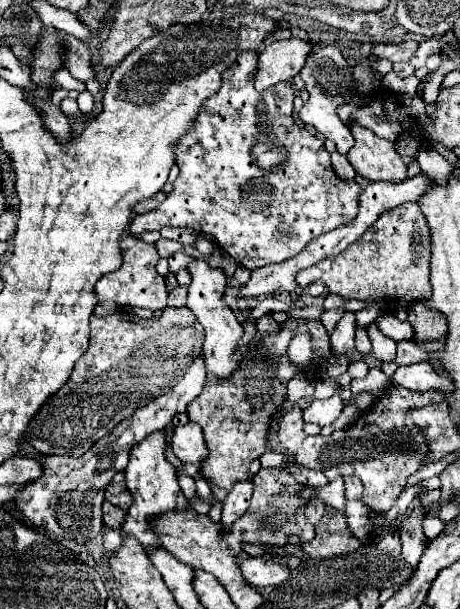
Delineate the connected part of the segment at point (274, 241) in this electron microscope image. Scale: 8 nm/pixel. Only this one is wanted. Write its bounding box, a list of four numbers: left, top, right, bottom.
[130,52,360,270]

